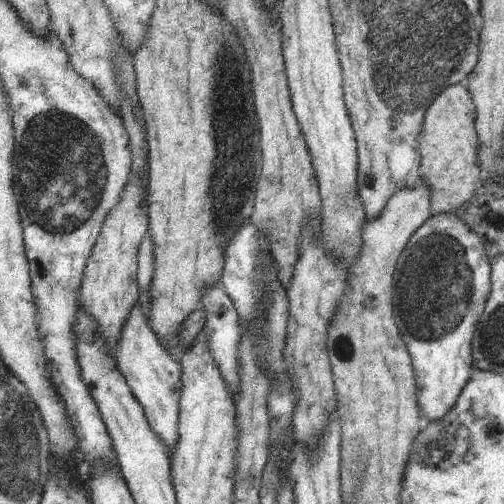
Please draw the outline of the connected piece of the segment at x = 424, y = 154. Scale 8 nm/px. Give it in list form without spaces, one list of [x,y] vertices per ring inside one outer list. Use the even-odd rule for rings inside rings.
[[[455,84],[445,88],[425,110],[423,128],[417,140],[417,154],[421,156],[419,176],[421,186],[429,190],[431,216],[453,214],[463,202],[471,200],[475,194],[475,184],[481,176],[477,168],[477,134],[475,134],[475,106],[471,102],[469,90],[465,84]]]

